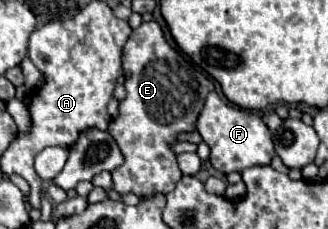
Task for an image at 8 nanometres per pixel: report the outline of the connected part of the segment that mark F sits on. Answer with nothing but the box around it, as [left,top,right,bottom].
[195,91,275,175]

